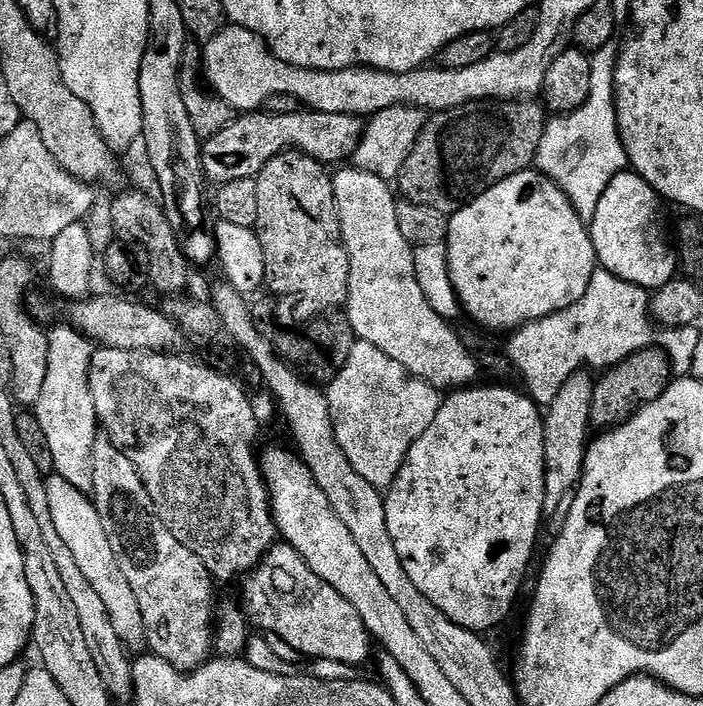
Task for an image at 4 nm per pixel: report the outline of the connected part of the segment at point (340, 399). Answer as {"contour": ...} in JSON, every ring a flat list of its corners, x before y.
{"contour":[[357,339,343,357,340,373,326,388,328,417,342,454,370,486,386,490,402,470,410,446,434,422,442,396,432,385,411,376,394,358,382,354,378,346]]}

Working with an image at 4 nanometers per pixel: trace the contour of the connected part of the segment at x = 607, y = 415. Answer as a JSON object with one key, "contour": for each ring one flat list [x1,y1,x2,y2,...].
{"contour":[[659,347,644,348,640,352,630,354,622,362,607,369,601,380,592,385,592,401,590,402,590,424,596,430,611,430,618,424,629,423,630,417,637,410,650,402,661,399,669,391,674,369,667,352]]}

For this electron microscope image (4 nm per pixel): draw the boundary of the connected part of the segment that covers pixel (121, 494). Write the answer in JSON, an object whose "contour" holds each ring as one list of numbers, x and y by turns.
{"contour":[[98,438,94,442,92,470,90,499,98,512,106,542,110,542,110,550,114,550,118,570,126,574,126,582,130,582,130,590,134,590,134,598,144,623,144,638,151,655,162,657,170,662,170,666,185,674,199,668,209,659,214,648,214,577,206,570,198,554,186,550,186,546,182,546,182,542,178,542,178,538,174,538,174,534,162,526,134,462,130,462,130,458,126,458,126,454,122,454,122,450,115,448,107,438]]}

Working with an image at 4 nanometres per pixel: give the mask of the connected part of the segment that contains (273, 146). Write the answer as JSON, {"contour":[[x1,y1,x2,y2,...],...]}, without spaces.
{"contour":[[303,109,294,114,276,115,264,110,257,110,253,113,243,113,226,126,225,130,219,131,214,136,207,137,201,145,201,173,203,177,219,186,226,182,247,180,254,178,266,162,278,153,287,151,302,151,307,156,314,158,323,164,331,164,338,160,349,159,356,151,356,145,360,141,363,132,363,119,359,116,346,114,322,114,320,111]]}

